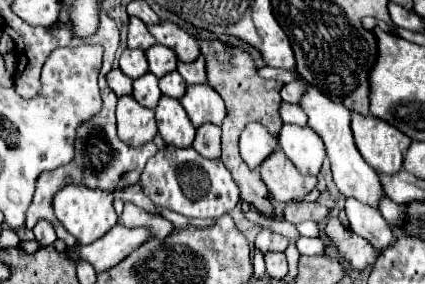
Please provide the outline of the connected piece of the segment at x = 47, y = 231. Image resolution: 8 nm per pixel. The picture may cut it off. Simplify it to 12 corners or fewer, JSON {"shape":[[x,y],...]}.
{"shape":[[39,221],[33,227],[35,241],[41,247],[51,245],[55,229],[47,221]]}

